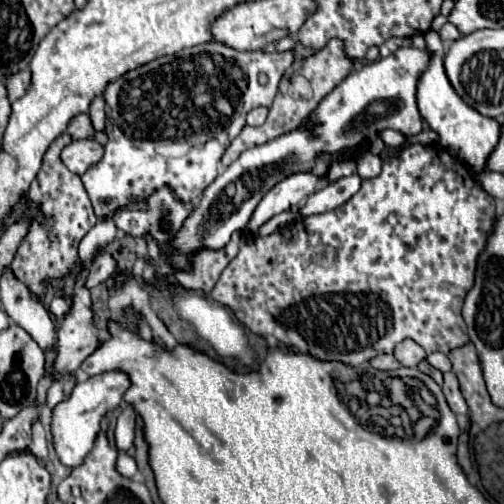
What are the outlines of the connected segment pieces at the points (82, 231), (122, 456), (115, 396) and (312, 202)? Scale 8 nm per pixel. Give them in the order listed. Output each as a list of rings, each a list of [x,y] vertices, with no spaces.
[[[68,133],[60,135],[46,151],[42,169],[34,181],[34,187],[28,191],[28,203],[36,205],[44,215],[42,221],[30,221],[30,233],[22,239],[18,253],[12,261],[14,275],[38,297],[44,299],[46,285],[52,279],[66,277],[78,261],[78,243],[88,233],[90,227],[96,225],[96,215],[90,205],[88,193],[82,185],[82,179],[76,173],[70,173],[60,159],[60,151],[72,141]]]
[[[118,451],[116,469],[118,469],[118,473],[120,473],[120,475],[124,475],[124,477],[134,477],[134,473],[138,471],[134,457],[130,457],[126,451]]]
[[[106,371],[96,377],[90,377],[82,383],[78,383],[68,399],[56,405],[52,411],[52,437],[54,437],[54,449],[62,465],[66,467],[78,467],[86,459],[86,455],[92,449],[92,443],[100,431],[100,423],[106,415],[106,411],[116,409],[120,401],[124,399],[126,389],[130,387],[128,373],[122,371]]]
[[[358,175],[352,177],[342,177],[336,183],[330,185],[322,185],[316,193],[312,193],[304,205],[300,205],[300,215],[318,215],[318,213],[326,213],[330,209],[336,209],[338,205],[344,205],[346,201],[350,201],[350,197],[360,189],[354,187],[354,183],[360,183]]]

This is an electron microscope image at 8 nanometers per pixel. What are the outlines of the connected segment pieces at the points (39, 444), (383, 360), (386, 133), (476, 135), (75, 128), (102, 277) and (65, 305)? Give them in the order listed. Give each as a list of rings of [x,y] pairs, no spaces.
[[[34,421],[32,425],[32,443],[30,451],[42,461],[42,465],[48,465],[48,443],[46,443],[46,431],[42,427],[42,421]]]
[[[378,355],[378,357],[374,357],[370,361],[370,365],[374,369],[382,369],[382,371],[392,371],[392,369],[398,369],[400,367],[400,363],[392,355]]]
[[[386,128],[382,133],[380,133],[380,139],[384,141],[384,145],[390,145],[390,147],[400,147],[404,143],[404,135],[394,131],[391,128]]]
[[[428,31],[426,35],[426,51],[430,53],[430,61],[426,71],[422,73],[420,81],[418,81],[418,91],[416,91],[416,99],[418,99],[418,109],[422,119],[430,125],[430,129],[434,129],[440,137],[442,147],[456,157],[458,161],[462,161],[464,165],[468,165],[474,173],[482,173],[486,167],[486,161],[490,157],[490,153],[494,151],[494,145],[498,145],[498,137],[500,137],[500,123],[496,119],[484,117],[478,111],[470,109],[452,89],[444,67],[442,67],[442,57],[444,57],[444,47],[442,47],[442,39],[436,31]]]
[[[78,115],[70,121],[70,127],[68,127],[68,133],[74,137],[74,139],[94,139],[94,127],[92,127],[92,121],[88,115]]]
[[[98,253],[96,259],[92,261],[90,277],[88,277],[88,281],[86,281],[86,287],[90,289],[92,285],[106,281],[114,271],[116,271],[116,261],[114,261],[110,255],[106,255],[106,253]]]
[[[62,295],[62,297],[54,297],[50,303],[50,313],[62,321],[62,317],[66,317],[66,313],[70,311],[70,297],[72,295]]]

